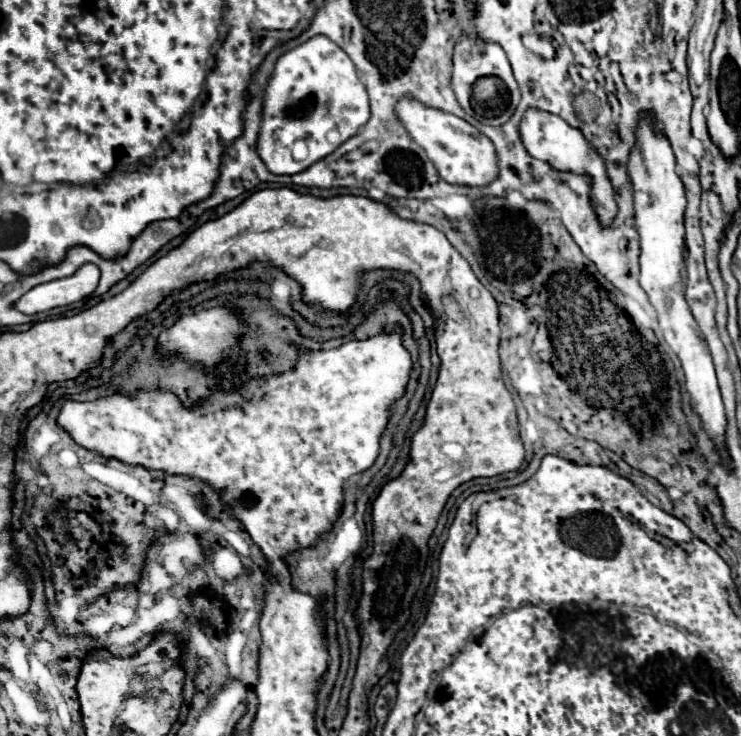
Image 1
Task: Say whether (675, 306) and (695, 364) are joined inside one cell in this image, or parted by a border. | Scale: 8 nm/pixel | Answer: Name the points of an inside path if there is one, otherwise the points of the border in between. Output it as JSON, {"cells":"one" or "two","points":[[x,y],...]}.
{"cells":"one","points":[[687,335]]}

